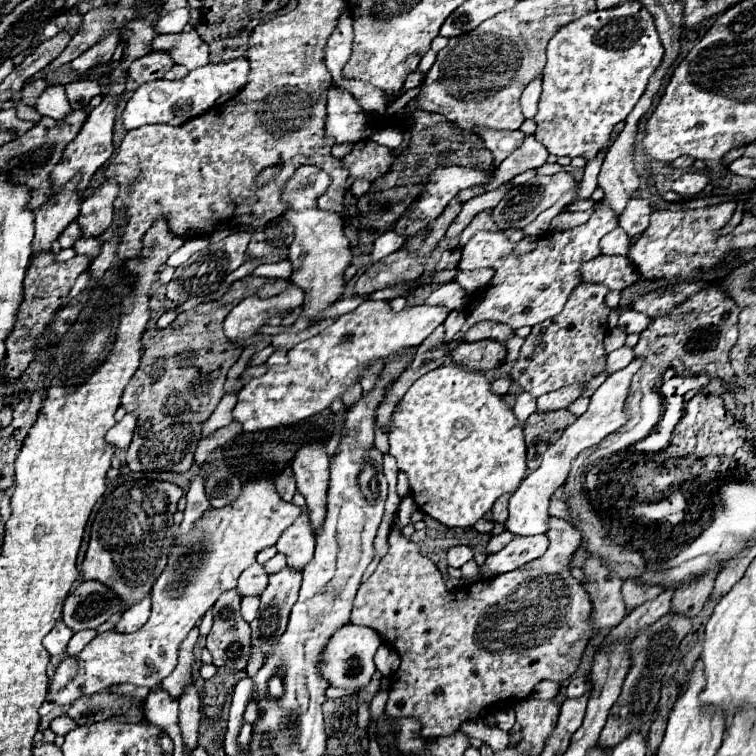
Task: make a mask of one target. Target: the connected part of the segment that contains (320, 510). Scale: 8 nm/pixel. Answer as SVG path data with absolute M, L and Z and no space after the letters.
M320 444L302 446L298 450L298 456L294 456L292 460L296 486L298 486L298 492L306 498L306 508L308 508L314 534L318 528L322 528L322 520L326 518L328 466L330 466L330 460L324 452L324 446Z

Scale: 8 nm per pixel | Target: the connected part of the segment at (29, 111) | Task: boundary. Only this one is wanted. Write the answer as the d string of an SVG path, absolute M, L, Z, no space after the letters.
M22 100L16 102L16 114L18 114L18 118L22 120L32 120L34 124L38 124L38 118L42 118L42 116L38 116L38 112L34 112L34 108L30 108L30 106L24 104Z

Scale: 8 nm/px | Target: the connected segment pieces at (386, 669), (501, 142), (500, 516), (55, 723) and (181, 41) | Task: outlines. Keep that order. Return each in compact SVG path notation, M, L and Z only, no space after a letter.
M378 648L374 660L376 660L376 668L382 672L382 676L394 674L400 664L400 658L398 658L398 654L394 654L392 648Z
M480 130L478 134L486 142L486 146L492 150L496 166L506 156L510 156L522 144L522 138L524 138L524 134L520 130L514 130L514 132L510 132L510 130Z
M504 494L504 496L500 496L496 502L494 502L494 506L492 506L492 522L496 522L496 524L506 524L506 520L508 520L508 494Z
M62 714L62 716L58 716L58 718L52 720L50 730L52 730L56 736L66 736L68 732L74 730L74 726L76 726L76 722L74 722L72 718L68 718L66 714Z
M196 30L180 32L180 34L160 34L152 40L156 50L168 50L176 64L186 66L188 70L208 64L208 46Z

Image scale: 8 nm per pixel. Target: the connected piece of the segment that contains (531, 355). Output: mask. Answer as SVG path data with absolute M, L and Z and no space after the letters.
M578 284L574 292L570 292L568 302L558 316L532 326L530 336L526 336L524 346L520 348L520 356L510 370L512 382L538 398L544 392L552 392L574 382L584 384L598 376L606 364L602 344L608 332L610 314L610 308L604 304L606 294L608 288L604 284Z

